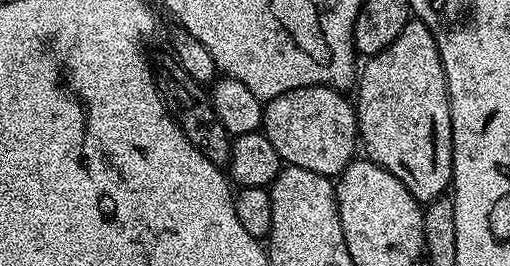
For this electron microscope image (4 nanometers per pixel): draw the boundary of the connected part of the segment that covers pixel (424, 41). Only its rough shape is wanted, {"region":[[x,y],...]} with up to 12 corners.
{"region":[[412,18],[364,64],[362,151],[415,200],[453,184],[451,99]]}

